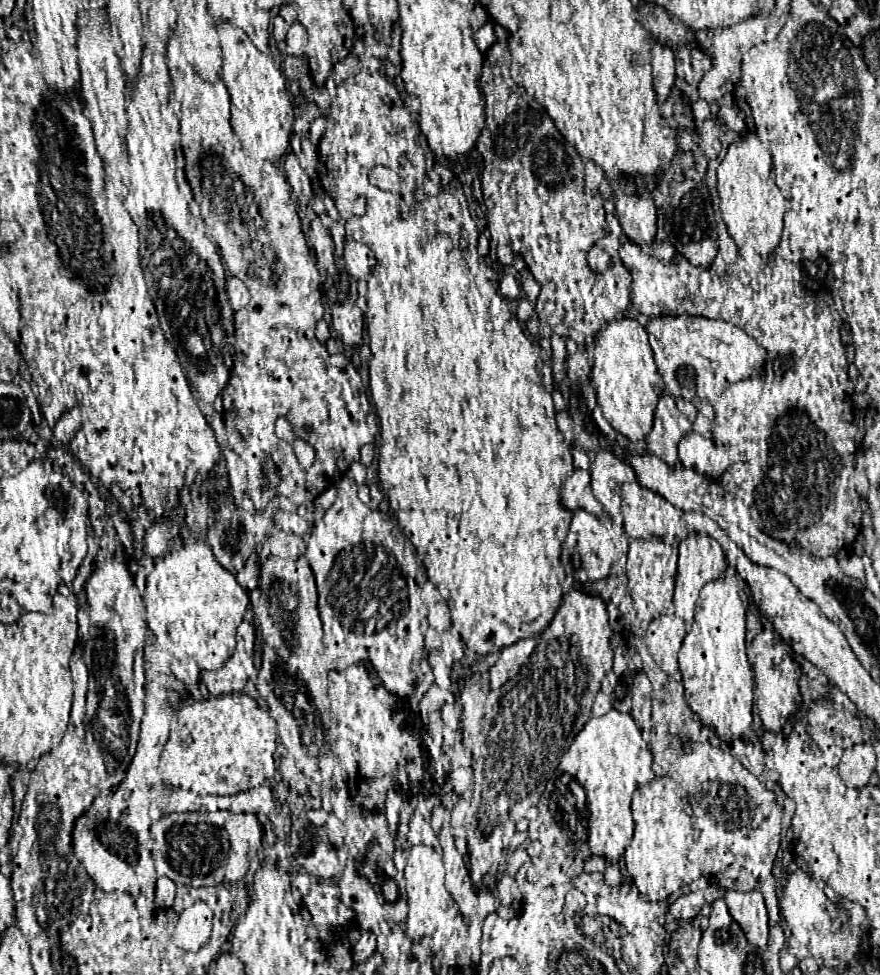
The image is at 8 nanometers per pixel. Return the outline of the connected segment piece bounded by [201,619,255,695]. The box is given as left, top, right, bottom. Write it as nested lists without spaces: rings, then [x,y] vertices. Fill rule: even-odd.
[[[243,619],[237,635],[235,649],[229,659],[217,671],[203,671],[203,683],[211,695],[219,695],[225,691],[239,691],[249,673],[253,671],[253,651],[255,651],[255,627],[251,621]]]

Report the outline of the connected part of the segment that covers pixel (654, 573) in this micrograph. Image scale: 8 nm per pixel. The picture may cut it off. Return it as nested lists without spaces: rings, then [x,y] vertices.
[[[631,539],[627,551],[627,579],[629,579],[629,595],[633,597],[637,617],[649,623],[659,613],[671,611],[671,593],[673,593],[673,577],[677,571],[677,553],[675,547],[665,543],[663,539]]]

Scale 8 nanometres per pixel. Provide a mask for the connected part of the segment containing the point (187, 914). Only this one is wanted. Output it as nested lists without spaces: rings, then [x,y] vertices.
[[[195,901],[193,905],[187,905],[173,925],[173,941],[181,949],[199,949],[209,941],[211,937],[211,925],[213,925],[213,911],[205,901]]]

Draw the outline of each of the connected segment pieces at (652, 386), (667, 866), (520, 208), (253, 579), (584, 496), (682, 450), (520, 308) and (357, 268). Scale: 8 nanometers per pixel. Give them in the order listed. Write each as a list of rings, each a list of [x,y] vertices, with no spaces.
[[[623,317],[611,321],[599,332],[593,349],[591,385],[597,395],[597,405],[613,429],[629,441],[641,441],[649,433],[657,401],[665,395],[665,385],[653,363],[643,325],[631,317]]]
[[[653,777],[635,789],[631,799],[635,833],[625,847],[627,873],[637,885],[641,899],[665,901],[681,885],[687,885],[699,875],[699,865],[689,861],[689,847],[693,843],[693,827],[689,815],[681,807],[681,795],[673,777]]]
[[[495,41],[489,51],[483,53],[483,71],[479,83],[485,97],[485,125],[481,129],[477,149],[483,155],[481,191],[487,209],[487,231],[489,239],[497,243],[499,253],[515,253],[515,235],[521,239],[521,259],[531,275],[541,285],[535,310],[543,331],[549,329],[555,335],[573,339],[579,345],[593,342],[605,322],[624,313],[631,304],[631,275],[621,263],[618,255],[602,272],[591,271],[585,263],[585,251],[593,245],[593,239],[605,233],[605,211],[599,199],[583,191],[583,163],[571,143],[565,143],[563,135],[553,125],[543,105],[535,103],[533,97],[509,77],[509,49],[505,41]]]
[[[249,555],[249,559],[247,559],[245,567],[241,569],[241,573],[235,575],[237,581],[239,581],[247,591],[251,591],[251,589],[257,587],[257,577],[259,577],[259,565],[257,565],[257,561],[255,561],[253,557],[255,557],[255,555]]]
[[[573,469],[561,483],[561,499],[563,499],[565,507],[569,507],[569,509],[581,507],[581,509],[601,517],[605,513],[605,507],[593,497],[589,479],[591,479],[589,471]]]
[[[691,431],[679,441],[679,461],[707,477],[717,477],[729,467],[729,453],[721,441],[711,439],[711,435]]]
[[[519,297],[517,299],[517,317],[527,321],[531,315],[533,315],[533,305],[525,297]]]
[[[345,239],[343,259],[345,259],[345,267],[353,275],[353,279],[367,279],[375,265],[375,259],[373,259],[369,247],[355,239]]]

